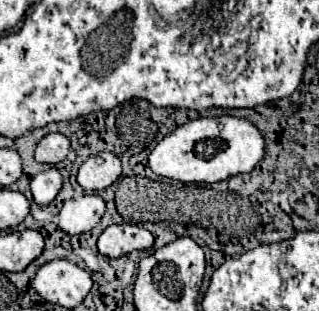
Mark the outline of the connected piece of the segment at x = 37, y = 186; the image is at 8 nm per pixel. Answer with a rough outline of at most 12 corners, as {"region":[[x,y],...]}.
{"region":[[56,166],[30,182],[34,202],[48,206],[62,188]]}

